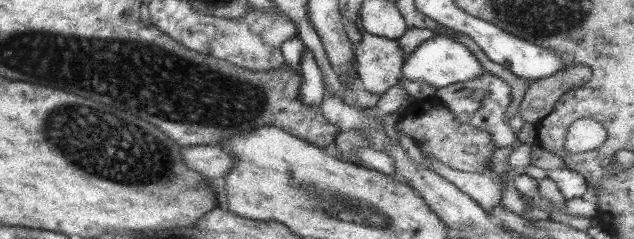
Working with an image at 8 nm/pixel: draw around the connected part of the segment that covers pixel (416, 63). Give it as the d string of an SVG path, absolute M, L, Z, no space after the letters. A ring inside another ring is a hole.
M435 33L429 39L423 40L423 43L408 55L402 66L402 77L407 81L418 81L426 83L434 89L451 85L455 82L467 81L484 74L485 70L479 65L462 44L455 42L444 34Z

